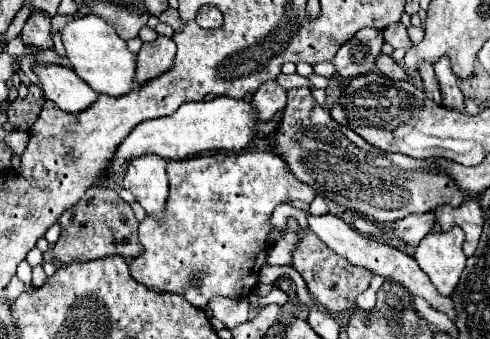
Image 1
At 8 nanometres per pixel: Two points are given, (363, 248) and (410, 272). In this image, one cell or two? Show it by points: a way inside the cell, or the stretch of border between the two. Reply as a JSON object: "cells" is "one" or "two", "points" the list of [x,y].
{"cells":"one","points":[[404,268]]}

